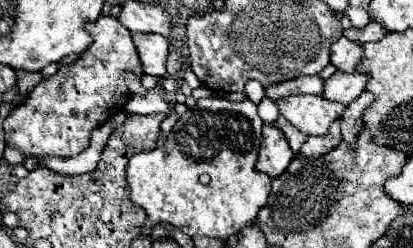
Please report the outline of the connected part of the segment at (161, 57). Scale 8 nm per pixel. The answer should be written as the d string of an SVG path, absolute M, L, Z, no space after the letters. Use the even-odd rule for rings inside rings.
M132 34L132 38L134 38L134 46L138 50L138 58L140 58L144 74L164 76L168 40L160 34Z

